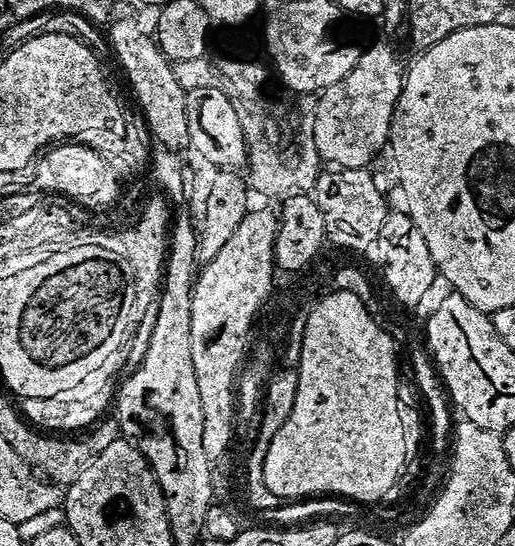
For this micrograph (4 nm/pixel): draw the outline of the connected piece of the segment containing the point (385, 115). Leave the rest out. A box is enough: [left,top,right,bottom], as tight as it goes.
[313,43,405,168]

